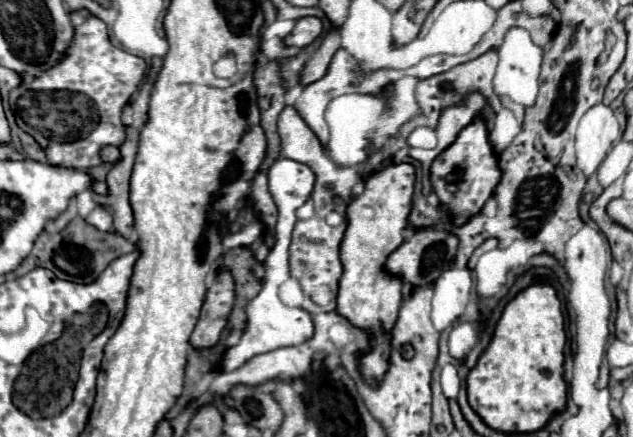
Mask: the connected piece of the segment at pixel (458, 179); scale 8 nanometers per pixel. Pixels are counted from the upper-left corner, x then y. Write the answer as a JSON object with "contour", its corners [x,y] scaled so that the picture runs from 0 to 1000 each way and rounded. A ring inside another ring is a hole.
{"contour":[[[754,275],[741,284],[741,293],[731,293],[722,320],[684,366],[681,380],[681,421],[684,439],[694,449],[694,462],[706,476],[712,490],[712,503],[719,517],[731,517],[741,499],[760,485],[763,467],[779,449],[779,430],[785,426],[785,412],[791,407],[791,389],[785,384],[788,362],[779,348],[779,334],[773,330],[773,307],[763,284],[763,275]],[[722,421],[722,439],[709,439],[706,426]]]}

